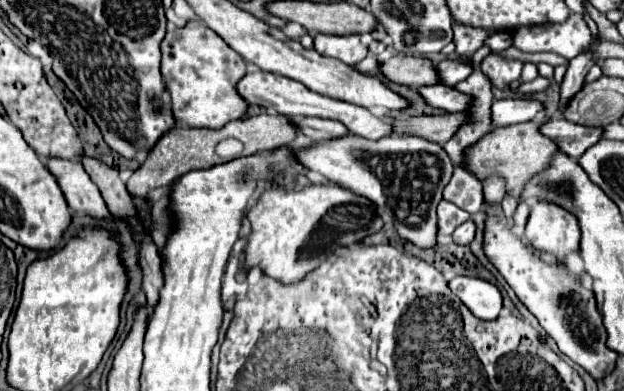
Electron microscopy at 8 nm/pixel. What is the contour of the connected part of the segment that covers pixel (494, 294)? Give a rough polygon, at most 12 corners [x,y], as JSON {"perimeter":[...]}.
{"perimeter":[[454,277],[450,289],[478,319],[500,315],[502,295],[478,277]]}

